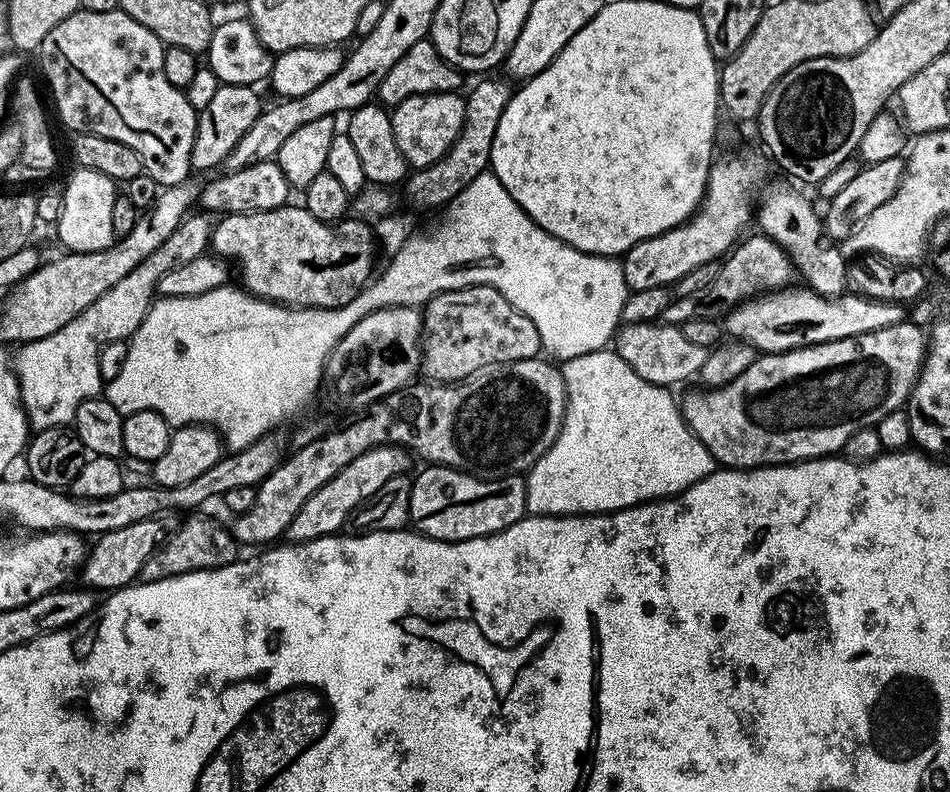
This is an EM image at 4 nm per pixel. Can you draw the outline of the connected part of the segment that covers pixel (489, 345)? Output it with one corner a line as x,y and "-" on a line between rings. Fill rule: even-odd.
489,284
439,292
422,308
420,326
420,366
423,379
438,384
455,384
492,364
515,360
535,360
541,355
540,335
526,318
498,290

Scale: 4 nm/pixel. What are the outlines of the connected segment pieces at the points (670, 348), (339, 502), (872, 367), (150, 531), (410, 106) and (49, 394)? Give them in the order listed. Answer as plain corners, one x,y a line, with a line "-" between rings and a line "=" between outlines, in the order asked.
663,322
651,324
624,324
614,337
614,351
621,356
646,382
673,386
699,373
702,362
706,362
709,349
697,346
686,338
683,327
=
383,444
366,450
366,454
358,454
358,458
350,462
350,466
338,470
338,474
334,474
334,478
330,478
326,486
322,486
314,494
310,494
310,498
306,498
302,510
298,510
298,514
294,514
294,522
290,522
287,539
299,542
337,535
347,525
348,515
359,504
366,502
366,498
378,494
378,490
382,490
382,486
386,486
390,478
405,475
409,471
407,468
412,464
411,459
413,460
413,457
405,449
394,444
=
905,322
902,324
891,324
882,330
874,330
866,334
858,334
841,340
827,340
821,344
811,344
805,348
795,348
789,352
770,352
757,355
750,370
742,370
734,382
730,382
721,388
711,390
699,390
700,392
688,392
679,401
680,410
684,414
684,421
690,426
690,430
710,450
710,454
716,460
717,465
729,468
766,468
774,464
799,464
806,460
818,460
831,457
839,453
846,446
847,440
858,434
863,428
874,428
886,414
899,412
907,405
908,396
912,393
912,387
920,377
920,367
924,365
926,355
926,332
919,324
=
172,514
163,518
153,518
142,522
133,522
130,526
122,526
122,530
110,530
102,536
95,537
96,544
87,549
82,565
83,583
93,590
115,590
126,588
139,577
142,566
150,554
168,539
170,532
179,527
179,519
=
435,92
408,96
391,109
394,139
398,141
398,150
402,150
413,169
430,166
448,153
464,125
464,102
463,95
454,92
=
189,214
184,217
184,221
176,227
174,234
150,254
150,258
142,258
126,278
121,278
119,282
114,282
106,294
102,294
86,310
82,310
62,330
54,330
41,340
29,340
21,343
17,352
14,352
14,371
16,381
20,383
20,404
24,407
24,412
28,415
29,425
33,429
41,428
63,428
71,425
76,419
78,406
86,402
92,396
100,396
102,392
102,380
100,384
100,344
112,344
115,340
127,341
138,330
138,326
146,318
149,308
154,303
157,295
159,282
165,277
167,272
174,270
178,266
186,266
186,262
194,262
194,258
205,255
209,251
212,243
212,230
214,220
208,214

